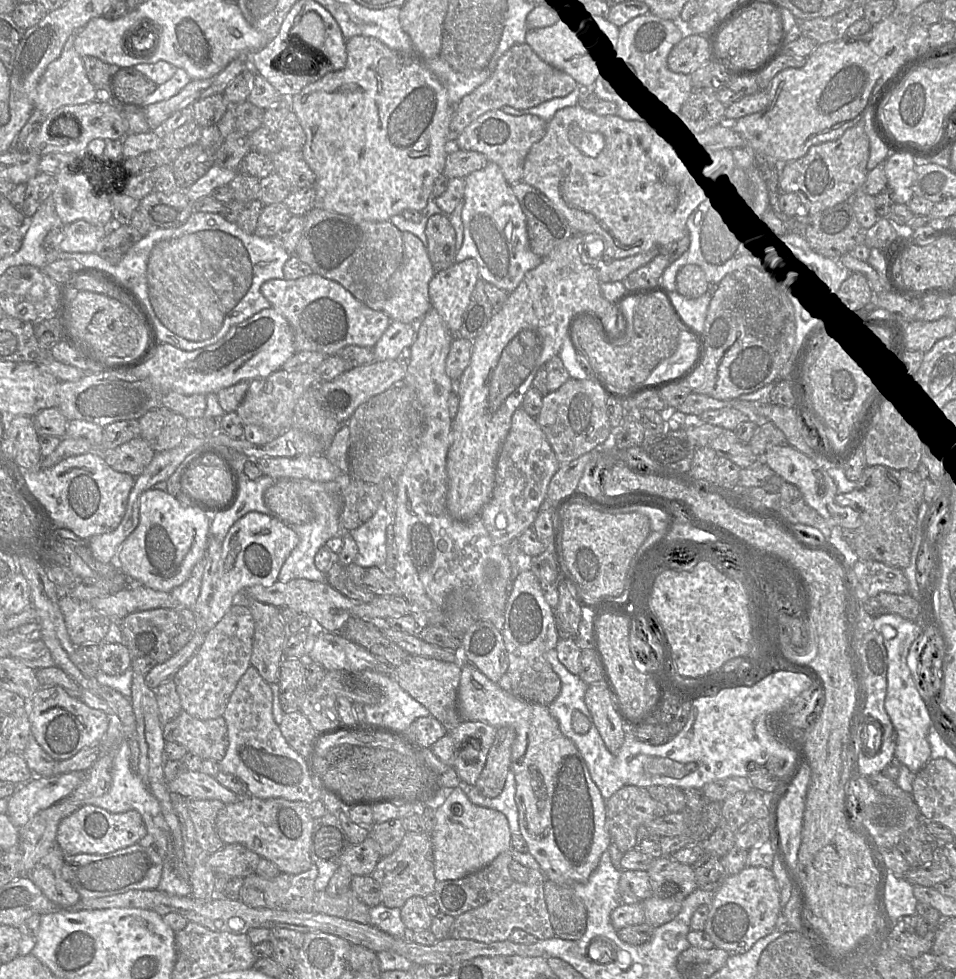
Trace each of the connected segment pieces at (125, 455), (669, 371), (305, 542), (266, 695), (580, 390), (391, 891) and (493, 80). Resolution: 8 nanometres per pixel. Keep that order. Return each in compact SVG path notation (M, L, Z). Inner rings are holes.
M138 437L108 452L102 452L102 455L113 470L136 478L150 464L155 453L145 440Z
M680 330L679 343L675 353L662 360L646 381L640 385L650 385L679 376L693 363L696 346L697 343L691 331Z
M300 479L294 482L294 489L309 501L314 517L306 524L288 524L298 535L299 542L282 565L278 581L287 583L293 579L304 578L316 582L326 582L326 574L315 566L315 555L329 539L342 533L339 523L342 511L341 485L336 480L327 482Z
M250 666L233 691L223 714L228 731L228 749L219 762L220 772L234 775L242 780L249 795L260 798L283 798L301 801L306 804L321 800L322 791L317 788L307 771L305 759L287 743L273 717L273 693L269 684L260 676L257 669Z
M569 378L559 389L543 396L542 408L536 420L560 465L603 447L611 439L614 430L609 421L606 400L602 388L592 378Z
M407 832L392 854L381 857L372 877L380 887L381 904L388 908L401 908L411 897L425 898L433 894L437 880L434 875L431 834Z
M526 42L516 44L500 56L490 77L454 106L448 142L455 142L469 124L490 110L498 110L503 106L519 110L535 107L553 98L566 97L577 86L578 83L569 74L544 62Z

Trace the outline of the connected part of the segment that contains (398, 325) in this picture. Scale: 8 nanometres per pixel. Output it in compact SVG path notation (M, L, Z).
M391 321L386 331L373 347L374 361L405 359L409 347L415 340L412 323Z

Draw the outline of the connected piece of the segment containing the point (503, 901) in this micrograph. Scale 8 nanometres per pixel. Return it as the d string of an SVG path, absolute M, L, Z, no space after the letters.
M529 869L526 882L514 881L487 903L469 910L454 920L449 938L467 939L481 943L505 941L514 930L523 930L538 940L555 937L545 902L544 883L547 878L541 869Z

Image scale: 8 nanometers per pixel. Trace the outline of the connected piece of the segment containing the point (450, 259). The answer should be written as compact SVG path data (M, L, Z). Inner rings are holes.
M436 214L428 219L425 229L427 253L435 273L455 263L456 232L446 214Z

